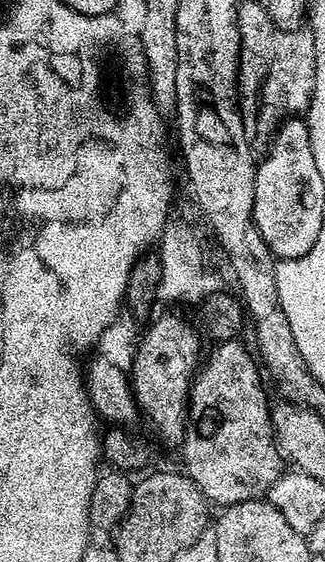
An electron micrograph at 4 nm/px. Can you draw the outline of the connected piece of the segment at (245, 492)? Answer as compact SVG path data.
M238 339L217 342L213 346L214 350L205 354L194 375L194 385L190 388L186 437L180 446L182 461L186 464L184 473L194 481L206 500L218 504L218 507L265 498L272 483L276 483L276 479L284 472L284 454L274 436L272 401L266 398L262 390L259 362L240 342Z

